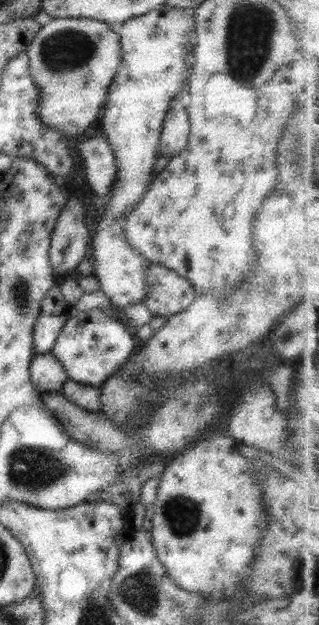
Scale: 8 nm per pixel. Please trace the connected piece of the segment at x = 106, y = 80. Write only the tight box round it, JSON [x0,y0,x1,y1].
[26,18,122,137]

